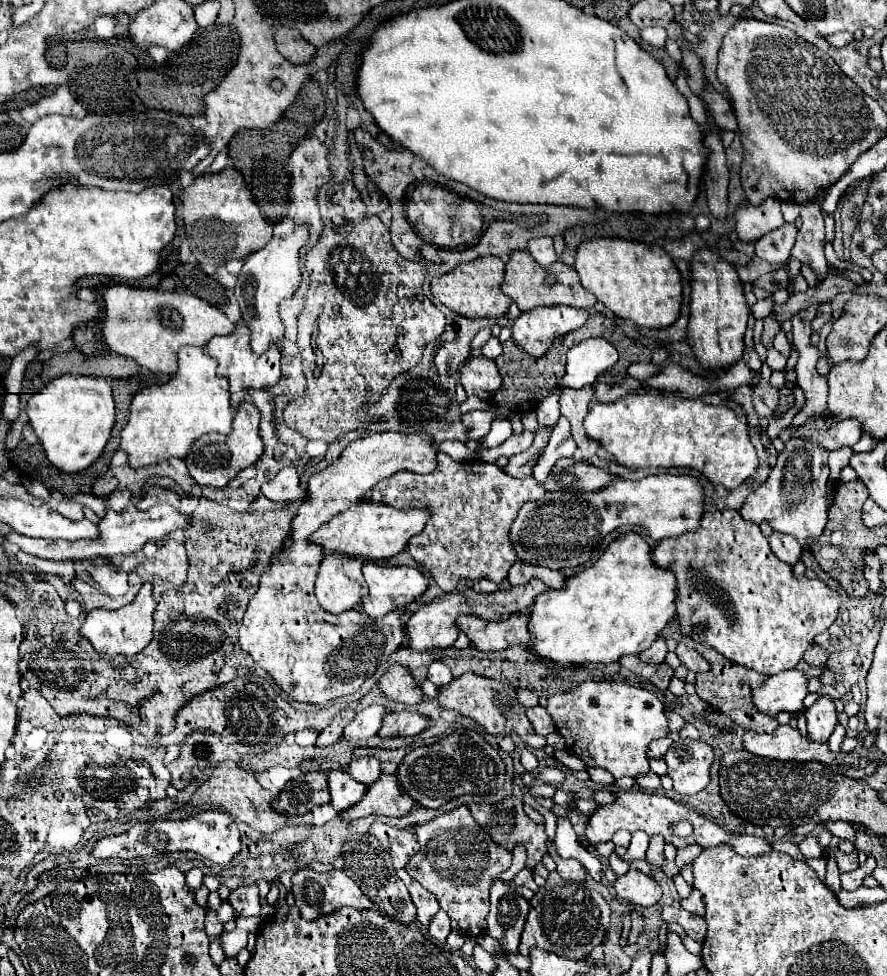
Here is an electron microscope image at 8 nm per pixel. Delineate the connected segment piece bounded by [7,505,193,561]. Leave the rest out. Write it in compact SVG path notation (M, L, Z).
M127 505L121 513L115 511L107 511L105 517L99 519L97 527L99 527L99 539L79 539L79 541L51 541L51 539L33 539L33 537L25 537L19 535L15 531L11 531L7 535L7 539L15 545L19 545L21 551L43 557L43 559L53 559L53 561L63 561L63 559L89 559L95 561L99 557L113 557L113 555L131 555L135 551L141 551L145 541L161 541L163 537L167 537L171 531L175 529L187 529L187 525L193 523L191 515L185 515L181 511L177 511L171 505L155 505L147 511L139 511L133 505Z

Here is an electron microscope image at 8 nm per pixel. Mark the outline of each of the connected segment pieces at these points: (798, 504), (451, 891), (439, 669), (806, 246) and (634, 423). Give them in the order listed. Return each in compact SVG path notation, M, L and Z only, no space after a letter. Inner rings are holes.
M793 437L785 443L783 451L777 457L775 467L769 477L761 483L761 487L745 499L739 513L755 523L769 521L775 531L793 535L799 543L811 545L817 539L827 523L827 501L825 501L825 485L829 479L827 467L827 451L815 447L815 443Z
M465 805L439 815L429 823L417 825L415 833L421 853L417 853L405 869L437 897L441 909L453 921L457 921L459 929L469 933L469 937L483 935L487 931L485 919L489 913L489 887L499 873L509 869L511 851L499 847L491 835L487 835L487 831L483 831L483 827L471 819Z
M433 661L431 667L429 667L429 679L441 687L441 685L447 685L453 681L453 675L451 675L451 669L443 663L443 661Z
M807 203L801 207L803 223L797 233L795 247L791 249L791 257L799 259L801 263L807 263L813 267L813 271L823 279L827 275L827 259L823 255L825 245L825 227L819 207Z
M639 391L615 403L593 403L585 429L599 439L619 465L629 469L691 467L725 489L739 487L757 467L757 453L749 439L747 415L731 397L713 405L701 399L681 399L667 391Z

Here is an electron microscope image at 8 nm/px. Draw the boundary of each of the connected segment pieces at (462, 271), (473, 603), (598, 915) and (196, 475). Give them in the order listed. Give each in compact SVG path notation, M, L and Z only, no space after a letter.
M479 257L471 263L461 263L447 275L441 275L431 281L431 293L443 305L453 309L455 313L477 319L477 317L501 317L511 305L511 297L503 295L501 281L503 281L505 261L499 257Z
M531 579L531 583L527 585L517 585L517 587L509 587L509 589L499 589L495 593L479 593L475 589L465 589L463 593L445 593L441 597L435 597L431 603L423 605L417 613L413 613L407 621L407 645L413 647L415 651L425 651L431 647L451 647L457 641L459 635L459 625L457 625L457 617L463 613L469 615L479 615L483 619L501 619L503 615L511 615L511 613L523 613L527 609L531 609L533 599L543 593L547 587L543 587L543 583L539 583L537 579Z
M551 871L547 877L547 885L539 889L529 901L529 917L525 921L519 953L529 955L531 947L539 947L543 951L553 951L561 957L583 959L593 947L597 947L603 939L603 933L609 927L611 909L607 901L583 883L565 881L557 871Z
M243 401L235 411L231 435L211 433L199 437L191 447L191 453L183 461L187 463L189 475L197 485L223 489L241 469L253 465L261 457L261 453L263 453L263 441L259 437L259 411L253 403Z

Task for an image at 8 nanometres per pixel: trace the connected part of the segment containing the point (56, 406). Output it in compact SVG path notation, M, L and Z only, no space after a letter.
M61 375L49 381L27 403L29 421L41 439L47 459L65 473L87 469L105 449L115 423L111 385L97 375Z

